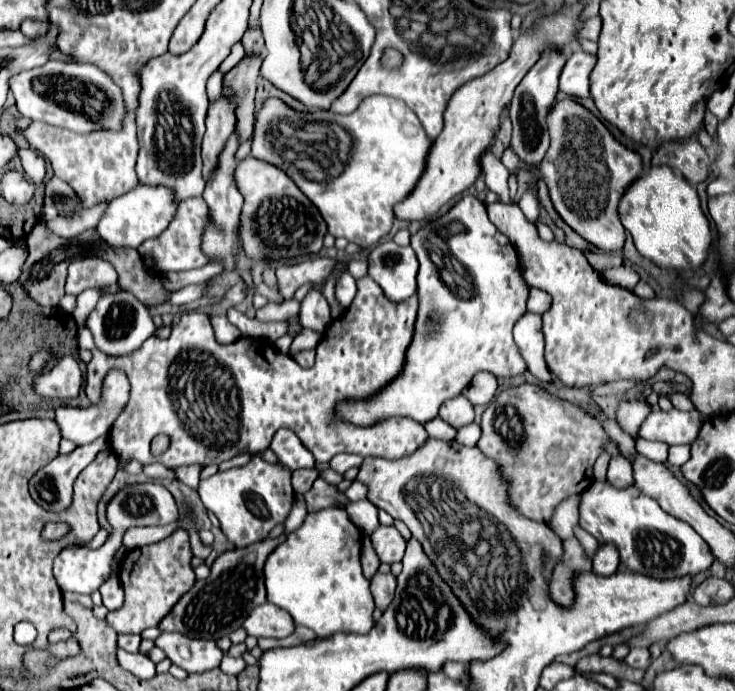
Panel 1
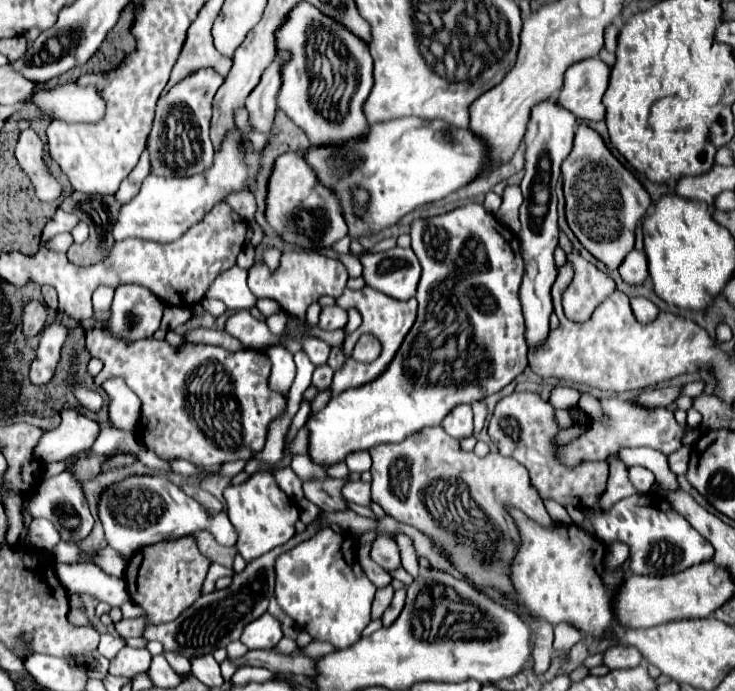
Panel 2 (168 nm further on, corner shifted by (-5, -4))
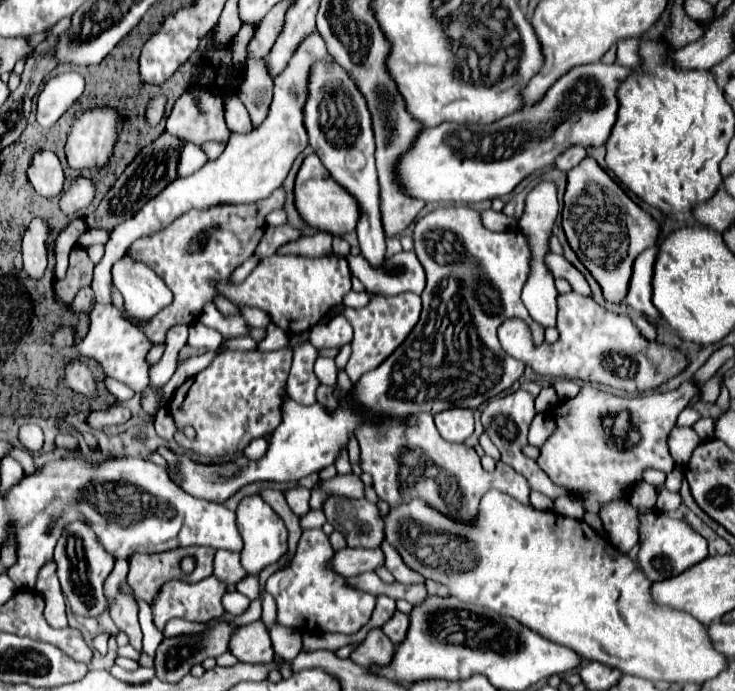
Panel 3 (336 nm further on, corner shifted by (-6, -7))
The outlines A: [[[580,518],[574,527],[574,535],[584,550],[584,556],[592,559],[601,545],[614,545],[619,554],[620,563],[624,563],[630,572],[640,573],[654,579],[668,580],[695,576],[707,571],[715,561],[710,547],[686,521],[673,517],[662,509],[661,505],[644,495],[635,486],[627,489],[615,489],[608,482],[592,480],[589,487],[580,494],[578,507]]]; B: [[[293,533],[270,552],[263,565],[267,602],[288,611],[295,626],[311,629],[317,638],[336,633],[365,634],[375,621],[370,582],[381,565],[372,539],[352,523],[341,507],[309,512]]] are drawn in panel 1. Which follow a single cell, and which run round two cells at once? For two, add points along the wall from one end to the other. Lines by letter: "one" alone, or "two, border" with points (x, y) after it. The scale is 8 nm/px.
A: two, border (577, 525), (586, 531), (596, 541), (598, 546)
B: two, border (363, 534), (361, 536), (359, 561), (361, 571), (369, 579)

